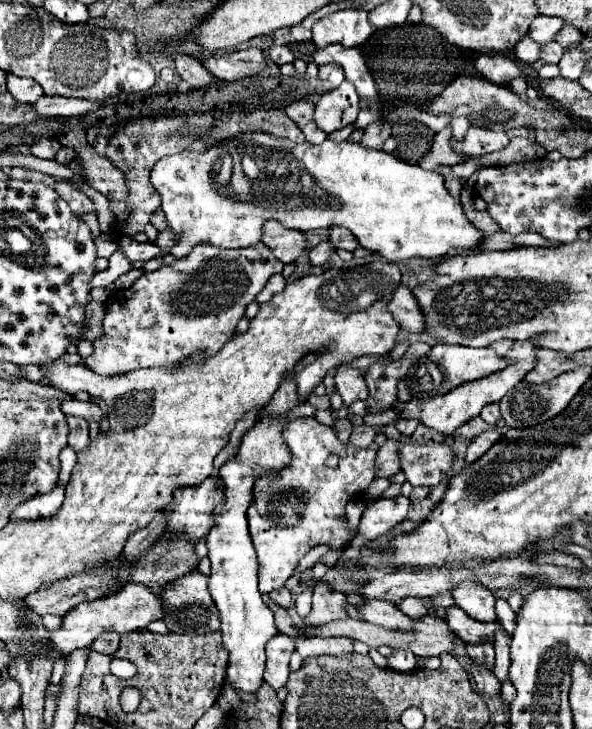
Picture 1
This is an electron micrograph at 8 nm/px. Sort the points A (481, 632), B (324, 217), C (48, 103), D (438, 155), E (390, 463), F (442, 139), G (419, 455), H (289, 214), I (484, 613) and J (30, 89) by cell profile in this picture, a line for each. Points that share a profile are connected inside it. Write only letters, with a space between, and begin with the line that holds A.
A
B H
C
D F
E
G
I
J

